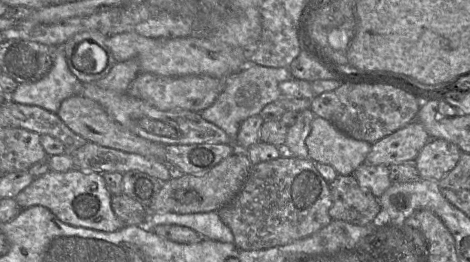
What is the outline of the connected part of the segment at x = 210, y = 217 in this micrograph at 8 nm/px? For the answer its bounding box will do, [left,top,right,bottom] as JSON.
[146,210,235,244]

